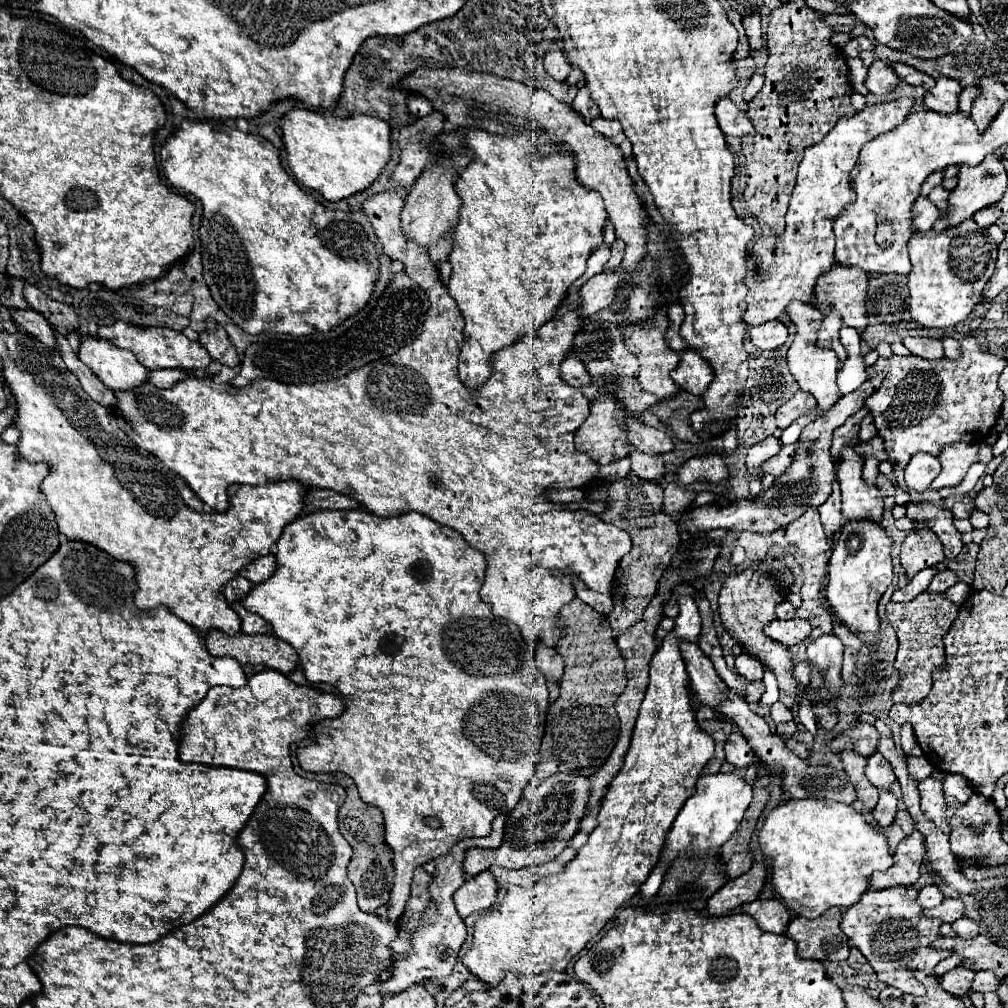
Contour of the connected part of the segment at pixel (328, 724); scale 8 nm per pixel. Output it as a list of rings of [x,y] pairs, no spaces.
[[[317,510],[311,514],[301,514],[289,522],[277,540],[277,570],[275,574],[251,588],[245,596],[243,606],[249,612],[257,612],[271,626],[273,634],[281,640],[287,640],[299,654],[301,668],[309,682],[327,682],[333,684],[345,700],[345,712],[337,718],[325,718],[315,722],[311,728],[315,732],[315,744],[297,750],[297,758],[303,770],[309,772],[343,772],[351,776],[357,784],[359,796],[363,802],[381,808],[385,820],[385,840],[393,848],[395,858],[395,880],[389,898],[389,920],[397,922],[405,902],[409,900],[409,884],[417,866],[447,854],[461,838],[469,836],[487,836],[491,832],[491,822],[499,814],[507,814],[517,806],[523,796],[525,786],[529,784],[543,738],[545,714],[549,708],[549,690],[545,686],[545,676],[533,662],[533,646],[523,638],[521,630],[497,618],[489,604],[483,604],[479,598],[479,586],[485,578],[485,556],[475,548],[467,546],[463,536],[431,518],[409,512],[403,516],[381,518],[367,510]]]

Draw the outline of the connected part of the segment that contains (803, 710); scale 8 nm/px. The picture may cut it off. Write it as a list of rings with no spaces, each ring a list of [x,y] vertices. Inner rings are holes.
[[[804,699],[798,707],[798,717],[800,723],[813,735],[817,731],[817,722],[815,715],[813,713],[810,702],[807,699]]]

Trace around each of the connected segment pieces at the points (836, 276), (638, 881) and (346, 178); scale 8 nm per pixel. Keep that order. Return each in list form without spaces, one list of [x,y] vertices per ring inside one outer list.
[[[833,264],[827,272],[817,278],[815,294],[815,302],[821,312],[825,312],[829,304],[833,304],[847,326],[857,330],[863,330],[867,326],[867,272],[859,268]]]
[[[679,596],[679,616],[675,618],[675,628],[671,630],[671,634],[665,636],[665,640],[661,642],[659,650],[655,652],[653,660],[651,660],[651,668],[649,668],[649,686],[647,686],[647,692],[645,692],[645,698],[641,702],[641,710],[639,710],[639,716],[637,716],[637,722],[635,722],[635,730],[633,730],[633,736],[631,736],[631,746],[625,754],[625,760],[623,760],[623,766],[621,770],[617,772],[617,776],[611,780],[605,796],[603,796],[603,802],[601,802],[601,810],[597,814],[597,828],[589,834],[589,840],[583,848],[579,848],[577,856],[565,866],[565,870],[561,874],[551,874],[551,876],[545,876],[541,878],[539,882],[535,882],[533,886],[513,886],[507,890],[505,894],[505,900],[501,902],[499,908],[487,912],[485,916],[479,916],[477,922],[475,922],[475,932],[473,932],[473,940],[471,940],[471,948],[469,952],[463,956],[463,964],[469,968],[469,972],[481,980],[485,980],[489,986],[497,986],[505,974],[505,970],[511,970],[511,972],[523,972],[523,974],[541,974],[541,972],[547,972],[547,970],[557,970],[557,972],[563,972],[567,968],[567,964],[583,950],[587,948],[587,944],[601,932],[601,928],[613,918],[615,910],[619,906],[623,906],[627,900],[631,900],[637,892],[639,892],[639,886],[647,880],[649,872],[653,870],[655,862],[659,860],[659,850],[663,848],[663,838],[667,836],[667,830],[671,828],[675,816],[679,814],[679,810],[683,808],[683,804],[687,802],[687,798],[691,798],[695,794],[695,780],[699,778],[703,766],[711,760],[713,756],[713,738],[701,730],[701,726],[697,724],[695,720],[695,710],[693,710],[693,704],[691,704],[691,688],[689,688],[689,674],[687,674],[687,668],[685,668],[685,662],[681,658],[681,652],[679,652],[679,644],[681,642],[697,642],[699,634],[701,634],[701,616],[699,616],[699,610],[697,610],[697,604],[695,604],[695,598],[697,596]]]
[[[291,108],[281,118],[281,138],[287,162],[295,178],[319,192],[325,200],[337,202],[365,190],[391,158],[391,128],[377,116],[339,118],[305,108]]]

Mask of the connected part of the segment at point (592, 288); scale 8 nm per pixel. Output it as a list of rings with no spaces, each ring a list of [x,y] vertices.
[[[615,268],[615,270],[595,274],[589,282],[585,282],[581,286],[581,292],[579,292],[581,316],[589,318],[599,310],[609,308],[621,280],[623,280],[623,270]]]

